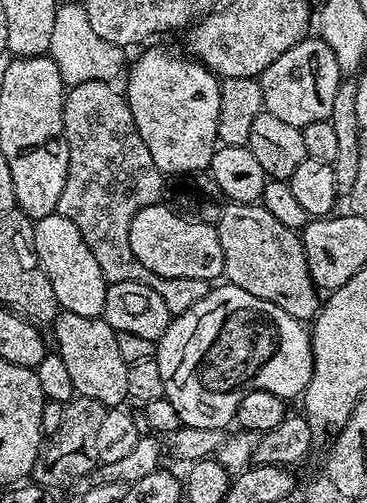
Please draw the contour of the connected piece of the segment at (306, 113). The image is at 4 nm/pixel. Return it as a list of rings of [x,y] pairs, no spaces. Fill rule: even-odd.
[[[320,38],[300,40],[287,54],[279,54],[267,70],[260,74],[263,90],[264,111],[275,114],[282,122],[303,129],[311,122],[327,120],[331,114],[331,105],[335,102],[335,90],[339,90],[343,73],[331,46]]]

